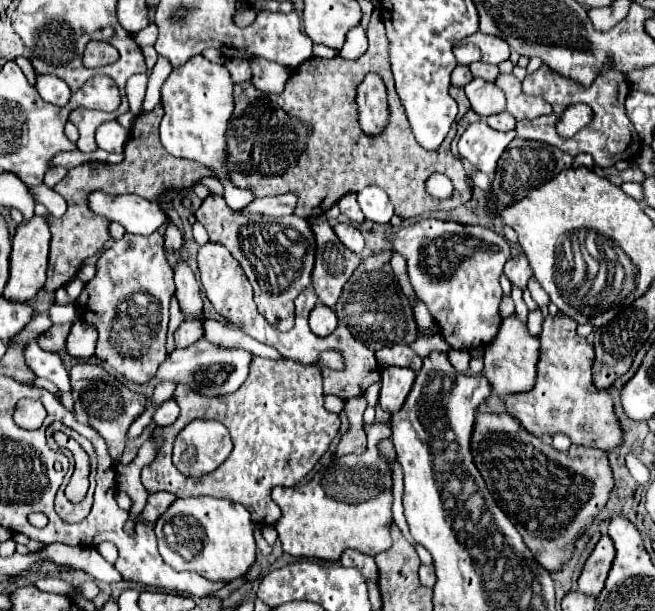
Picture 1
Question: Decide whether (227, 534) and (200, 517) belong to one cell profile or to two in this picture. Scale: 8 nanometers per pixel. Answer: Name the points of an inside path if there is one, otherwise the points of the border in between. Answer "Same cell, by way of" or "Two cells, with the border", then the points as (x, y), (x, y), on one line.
Same cell, by way of (212, 530)

